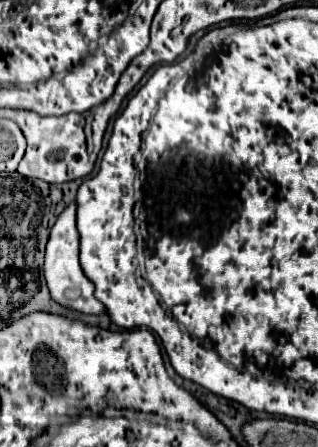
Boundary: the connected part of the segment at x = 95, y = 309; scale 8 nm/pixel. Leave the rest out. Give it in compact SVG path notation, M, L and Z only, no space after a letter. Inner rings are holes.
M70 203L70 207L66 211L62 211L62 215L58 217L56 225L52 227L50 233L50 241L46 245L46 261L44 261L44 277L50 289L50 297L62 305L68 307L72 311L84 313L84 315L98 315L104 313L102 303L94 297L94 283L84 275L80 261L78 261L78 249L80 249L80 235L76 229L76 219L74 219L74 203Z

